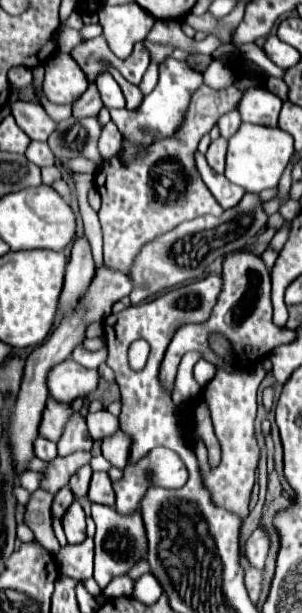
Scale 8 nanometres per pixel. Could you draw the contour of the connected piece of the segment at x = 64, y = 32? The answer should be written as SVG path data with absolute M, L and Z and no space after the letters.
M61 26L55 33L57 48L64 53L70 53L74 47L85 43L85 39L81 37L81 33L75 29Z

